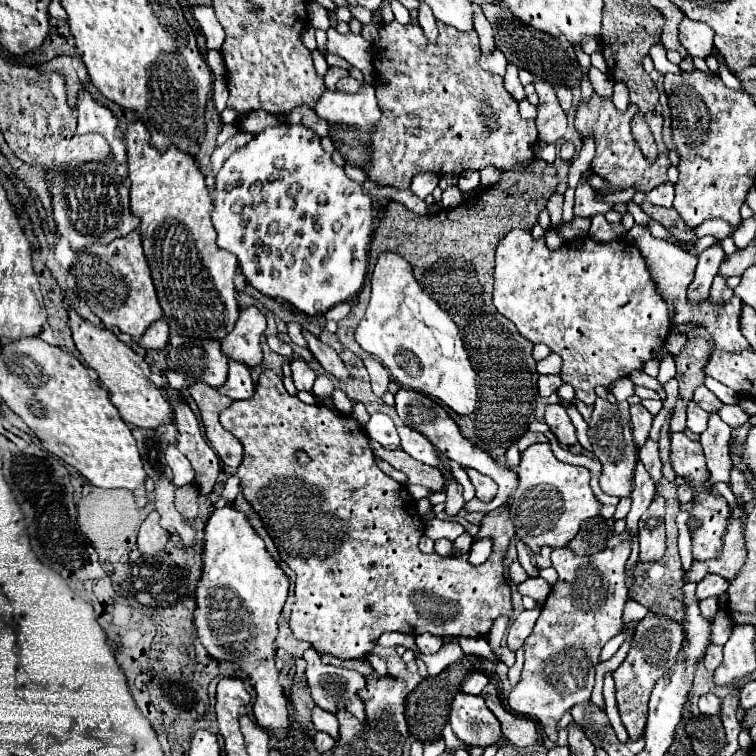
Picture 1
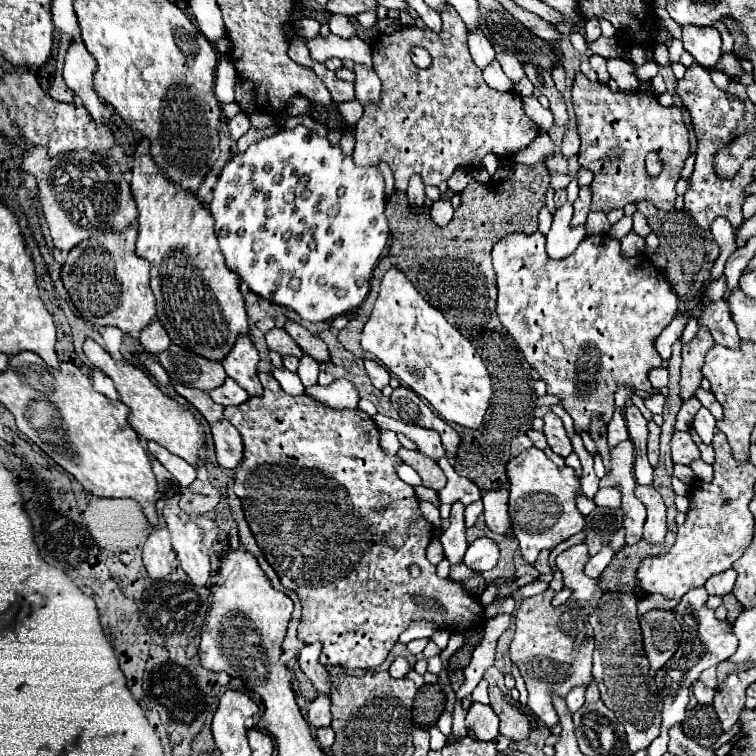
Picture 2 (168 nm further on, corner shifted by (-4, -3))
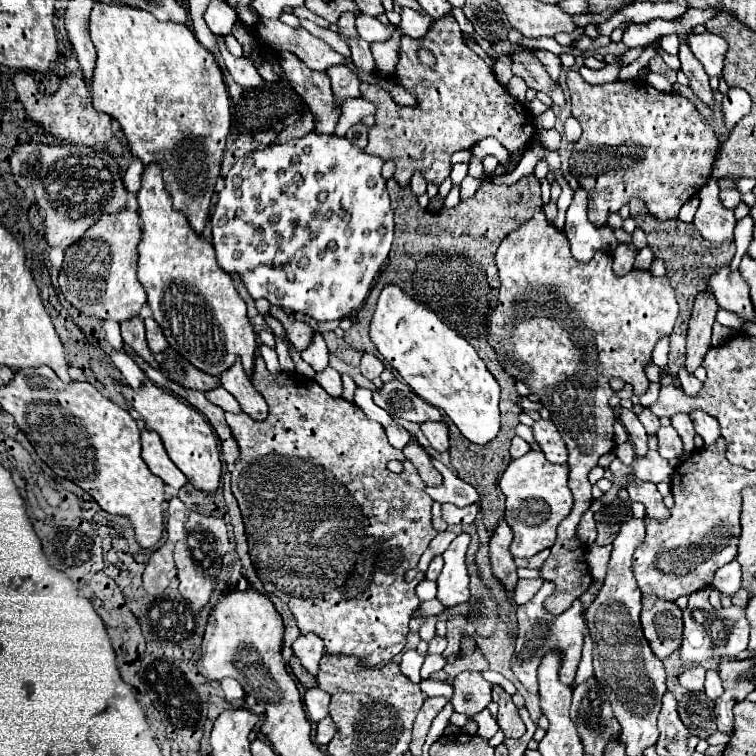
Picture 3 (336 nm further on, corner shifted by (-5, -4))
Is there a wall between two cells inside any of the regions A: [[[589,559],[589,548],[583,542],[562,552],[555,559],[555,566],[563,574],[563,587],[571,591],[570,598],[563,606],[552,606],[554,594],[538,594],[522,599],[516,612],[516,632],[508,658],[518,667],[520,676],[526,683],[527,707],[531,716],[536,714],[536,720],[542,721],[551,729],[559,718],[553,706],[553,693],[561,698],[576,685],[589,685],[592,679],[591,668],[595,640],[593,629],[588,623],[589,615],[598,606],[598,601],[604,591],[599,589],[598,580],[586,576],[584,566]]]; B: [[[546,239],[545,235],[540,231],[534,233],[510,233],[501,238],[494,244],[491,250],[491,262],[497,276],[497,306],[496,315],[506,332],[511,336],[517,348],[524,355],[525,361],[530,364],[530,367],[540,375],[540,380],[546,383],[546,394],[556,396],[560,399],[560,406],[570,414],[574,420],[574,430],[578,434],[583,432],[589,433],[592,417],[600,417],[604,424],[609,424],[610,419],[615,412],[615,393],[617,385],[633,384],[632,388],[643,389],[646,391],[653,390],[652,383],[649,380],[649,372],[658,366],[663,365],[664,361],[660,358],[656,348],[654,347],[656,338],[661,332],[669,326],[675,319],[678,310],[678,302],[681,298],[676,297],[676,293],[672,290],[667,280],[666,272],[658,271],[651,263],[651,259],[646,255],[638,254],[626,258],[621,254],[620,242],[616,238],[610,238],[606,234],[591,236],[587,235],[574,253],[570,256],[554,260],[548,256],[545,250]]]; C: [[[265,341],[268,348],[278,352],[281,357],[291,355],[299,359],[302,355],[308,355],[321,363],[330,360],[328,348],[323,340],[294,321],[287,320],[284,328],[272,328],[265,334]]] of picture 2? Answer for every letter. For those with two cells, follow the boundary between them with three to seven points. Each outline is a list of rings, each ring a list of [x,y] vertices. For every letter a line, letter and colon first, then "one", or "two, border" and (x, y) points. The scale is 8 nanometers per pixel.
A: one
B: one
C: two, border (284, 327), (285, 331), (304, 354)

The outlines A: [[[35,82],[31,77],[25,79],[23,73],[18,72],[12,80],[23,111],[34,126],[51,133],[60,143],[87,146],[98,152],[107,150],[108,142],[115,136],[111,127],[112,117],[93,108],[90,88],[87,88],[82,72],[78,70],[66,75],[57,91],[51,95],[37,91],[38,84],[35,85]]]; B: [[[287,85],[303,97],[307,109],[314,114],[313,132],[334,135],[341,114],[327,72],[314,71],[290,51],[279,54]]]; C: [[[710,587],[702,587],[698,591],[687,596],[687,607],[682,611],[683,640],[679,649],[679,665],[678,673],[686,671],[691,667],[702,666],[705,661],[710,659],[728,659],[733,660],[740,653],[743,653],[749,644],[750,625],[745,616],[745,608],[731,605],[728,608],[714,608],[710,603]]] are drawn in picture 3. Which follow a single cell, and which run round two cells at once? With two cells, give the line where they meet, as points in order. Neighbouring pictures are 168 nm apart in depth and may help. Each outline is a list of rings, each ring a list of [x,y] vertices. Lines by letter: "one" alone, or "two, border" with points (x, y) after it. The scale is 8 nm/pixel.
A: one
B: one
C: one

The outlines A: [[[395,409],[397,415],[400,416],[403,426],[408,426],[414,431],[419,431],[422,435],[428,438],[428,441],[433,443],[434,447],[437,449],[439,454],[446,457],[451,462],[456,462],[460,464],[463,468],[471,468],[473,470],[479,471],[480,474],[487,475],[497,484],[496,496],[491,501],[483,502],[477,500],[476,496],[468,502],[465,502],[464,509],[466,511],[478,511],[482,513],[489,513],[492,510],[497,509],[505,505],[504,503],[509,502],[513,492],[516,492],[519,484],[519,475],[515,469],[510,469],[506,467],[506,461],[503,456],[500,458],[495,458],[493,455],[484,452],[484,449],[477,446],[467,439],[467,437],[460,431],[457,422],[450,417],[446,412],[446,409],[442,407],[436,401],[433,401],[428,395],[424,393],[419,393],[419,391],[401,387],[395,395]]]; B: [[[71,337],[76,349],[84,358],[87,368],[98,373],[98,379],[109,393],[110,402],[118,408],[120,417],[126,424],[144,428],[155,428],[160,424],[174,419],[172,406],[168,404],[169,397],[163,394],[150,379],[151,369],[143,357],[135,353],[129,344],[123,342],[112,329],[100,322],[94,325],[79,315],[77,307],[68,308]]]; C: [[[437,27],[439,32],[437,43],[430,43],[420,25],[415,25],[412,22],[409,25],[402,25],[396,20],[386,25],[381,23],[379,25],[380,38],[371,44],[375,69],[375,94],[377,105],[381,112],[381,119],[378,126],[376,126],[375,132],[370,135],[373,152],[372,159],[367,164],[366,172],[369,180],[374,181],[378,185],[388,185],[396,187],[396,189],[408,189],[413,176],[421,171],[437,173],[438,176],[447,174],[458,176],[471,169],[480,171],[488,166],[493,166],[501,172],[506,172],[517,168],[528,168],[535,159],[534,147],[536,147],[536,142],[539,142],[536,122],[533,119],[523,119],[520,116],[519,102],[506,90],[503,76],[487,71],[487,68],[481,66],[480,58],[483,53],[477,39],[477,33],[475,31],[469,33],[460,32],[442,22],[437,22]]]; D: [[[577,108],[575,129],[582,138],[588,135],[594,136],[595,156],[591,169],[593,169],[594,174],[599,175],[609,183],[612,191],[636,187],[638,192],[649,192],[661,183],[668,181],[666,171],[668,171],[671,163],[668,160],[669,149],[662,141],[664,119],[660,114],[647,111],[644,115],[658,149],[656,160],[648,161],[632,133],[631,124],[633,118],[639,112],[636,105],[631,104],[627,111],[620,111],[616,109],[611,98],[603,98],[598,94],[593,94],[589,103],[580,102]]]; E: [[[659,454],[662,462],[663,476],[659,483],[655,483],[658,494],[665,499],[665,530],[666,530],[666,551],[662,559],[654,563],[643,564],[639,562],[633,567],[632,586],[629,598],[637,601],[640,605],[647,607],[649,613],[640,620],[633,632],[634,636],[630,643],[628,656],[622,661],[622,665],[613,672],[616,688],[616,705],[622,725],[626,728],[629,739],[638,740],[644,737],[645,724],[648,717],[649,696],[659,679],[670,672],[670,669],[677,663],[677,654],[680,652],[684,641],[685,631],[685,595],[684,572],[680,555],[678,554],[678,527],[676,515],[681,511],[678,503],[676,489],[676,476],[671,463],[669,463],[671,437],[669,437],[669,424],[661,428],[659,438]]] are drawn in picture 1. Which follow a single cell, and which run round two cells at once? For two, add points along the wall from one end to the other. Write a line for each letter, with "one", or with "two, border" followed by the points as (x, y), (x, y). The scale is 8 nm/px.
A: one
B: one
C: one
D: one
E: two, border (649, 612), (667, 615), (683, 627)

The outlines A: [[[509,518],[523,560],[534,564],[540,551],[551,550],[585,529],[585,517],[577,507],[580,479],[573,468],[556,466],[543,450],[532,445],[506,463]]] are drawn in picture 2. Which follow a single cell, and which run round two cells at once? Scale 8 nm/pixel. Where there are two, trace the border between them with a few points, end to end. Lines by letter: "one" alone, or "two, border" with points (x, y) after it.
A: one

